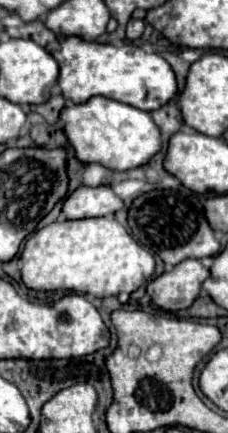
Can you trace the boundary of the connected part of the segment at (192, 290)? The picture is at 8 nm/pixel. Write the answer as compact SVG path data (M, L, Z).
M188 259L180 265L174 265L170 271L162 273L154 281L150 281L146 293L158 307L166 311L186 309L196 301L202 283L208 277L210 271L198 259Z

